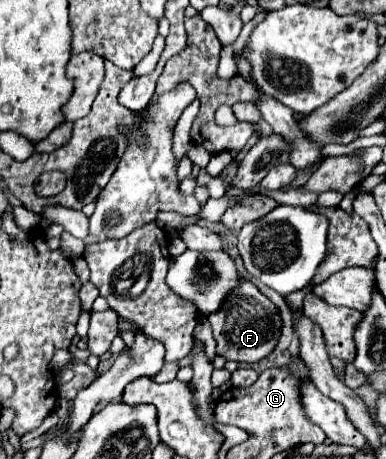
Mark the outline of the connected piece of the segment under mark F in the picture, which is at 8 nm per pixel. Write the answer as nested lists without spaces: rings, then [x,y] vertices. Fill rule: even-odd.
[[[241,281],[241,287],[229,295],[225,305],[217,313],[209,315],[209,321],[217,341],[217,355],[237,363],[257,363],[273,353],[283,327],[279,307],[269,297],[265,297],[251,281]]]

